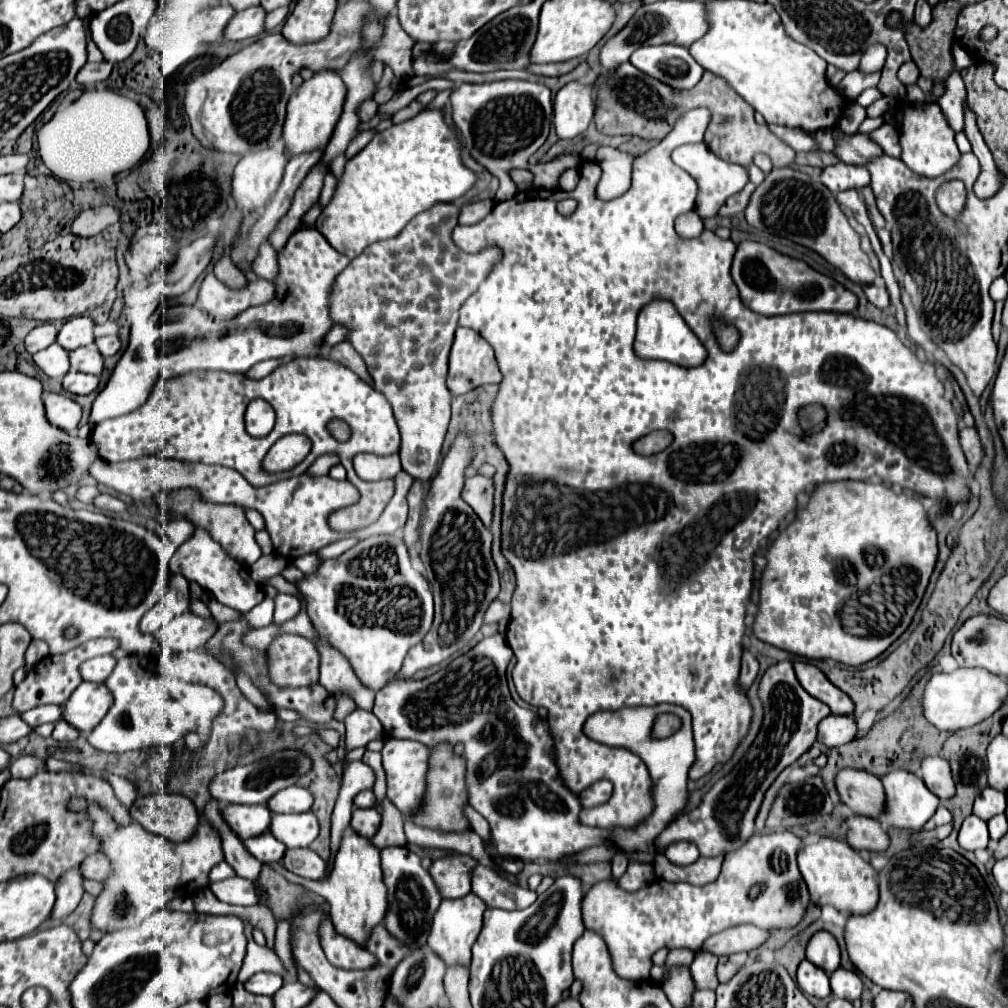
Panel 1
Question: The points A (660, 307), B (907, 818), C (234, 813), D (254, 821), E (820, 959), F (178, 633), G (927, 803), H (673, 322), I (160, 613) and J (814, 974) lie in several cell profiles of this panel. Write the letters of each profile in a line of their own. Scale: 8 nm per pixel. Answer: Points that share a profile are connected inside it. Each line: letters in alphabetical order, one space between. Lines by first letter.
A H
B G
C D
E
F
I
J

